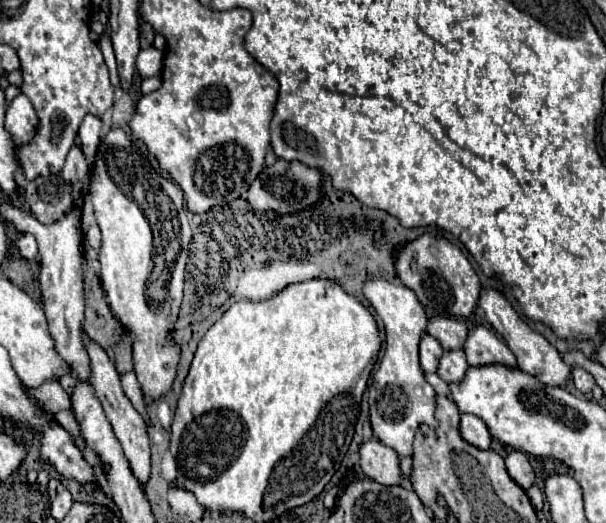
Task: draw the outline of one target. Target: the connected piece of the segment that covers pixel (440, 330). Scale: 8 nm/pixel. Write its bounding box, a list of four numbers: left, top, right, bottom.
[428,316,468,350]

